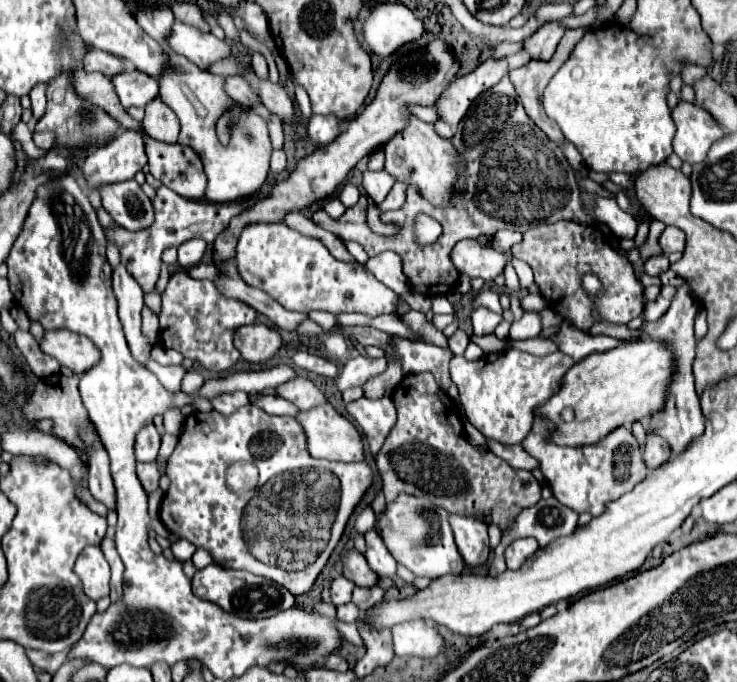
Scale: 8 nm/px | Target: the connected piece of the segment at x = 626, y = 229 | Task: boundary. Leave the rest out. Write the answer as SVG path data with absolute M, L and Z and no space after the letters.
M597 196L594 216L598 222L606 224L618 238L634 238L636 236L638 222L630 214L620 210L620 206L614 198Z

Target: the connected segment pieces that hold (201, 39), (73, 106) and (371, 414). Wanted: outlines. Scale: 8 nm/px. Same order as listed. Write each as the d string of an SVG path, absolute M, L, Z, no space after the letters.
M174 22L174 32L168 38L168 44L176 54L186 56L200 70L208 70L210 64L232 54L232 48L226 40L218 40L214 34L202 34L182 22Z
M62 72L60 76L56 76L56 80L50 80L46 96L48 96L46 112L36 122L34 128L34 142L40 148L50 150L58 142L60 134L60 144L84 144L84 140L92 140L92 150L96 150L100 144L108 144L108 140L112 140L120 130L120 124L116 124L116 120L112 120L108 112L92 108L90 104L84 104L80 96L76 96L76 90L72 88L72 72Z
M360 398L348 404L346 410L354 418L356 426L366 434L372 454L376 454L380 446L384 444L388 432L396 424L396 408L392 400L390 398L380 398L380 400Z

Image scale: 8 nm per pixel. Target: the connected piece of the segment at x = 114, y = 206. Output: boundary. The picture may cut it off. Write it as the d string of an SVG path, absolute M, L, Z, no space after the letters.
M124 180L122 184L100 184L98 194L104 210L116 224L128 230L142 230L152 224L152 202L136 180Z

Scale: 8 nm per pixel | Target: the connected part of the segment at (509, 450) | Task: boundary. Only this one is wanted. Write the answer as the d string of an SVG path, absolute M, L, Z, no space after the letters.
M488 440L490 450L500 456L502 460L506 460L512 468L522 468L522 470L536 470L540 464L536 458L532 458L520 444L518 446L506 446L494 440Z

